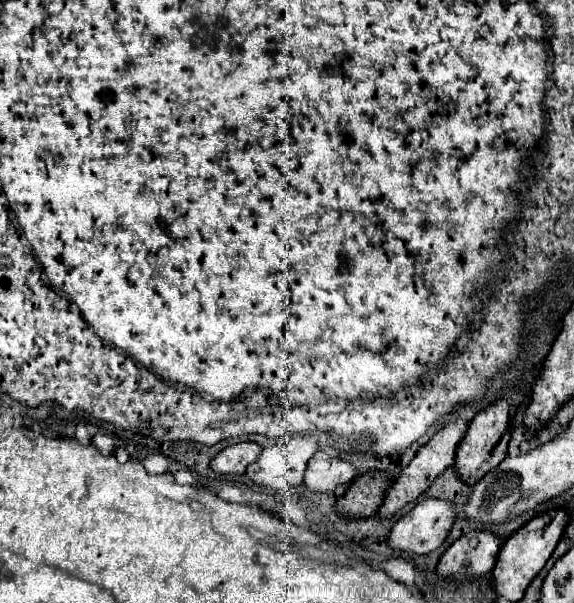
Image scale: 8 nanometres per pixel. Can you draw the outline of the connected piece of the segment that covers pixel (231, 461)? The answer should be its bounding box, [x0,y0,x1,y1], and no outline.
[210,442,260,476]

